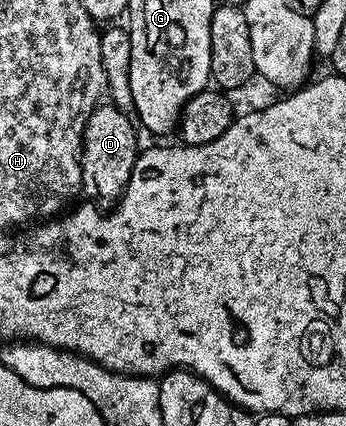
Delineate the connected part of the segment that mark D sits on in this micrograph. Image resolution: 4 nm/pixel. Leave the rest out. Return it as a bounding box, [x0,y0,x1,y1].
[81,105,139,204]

